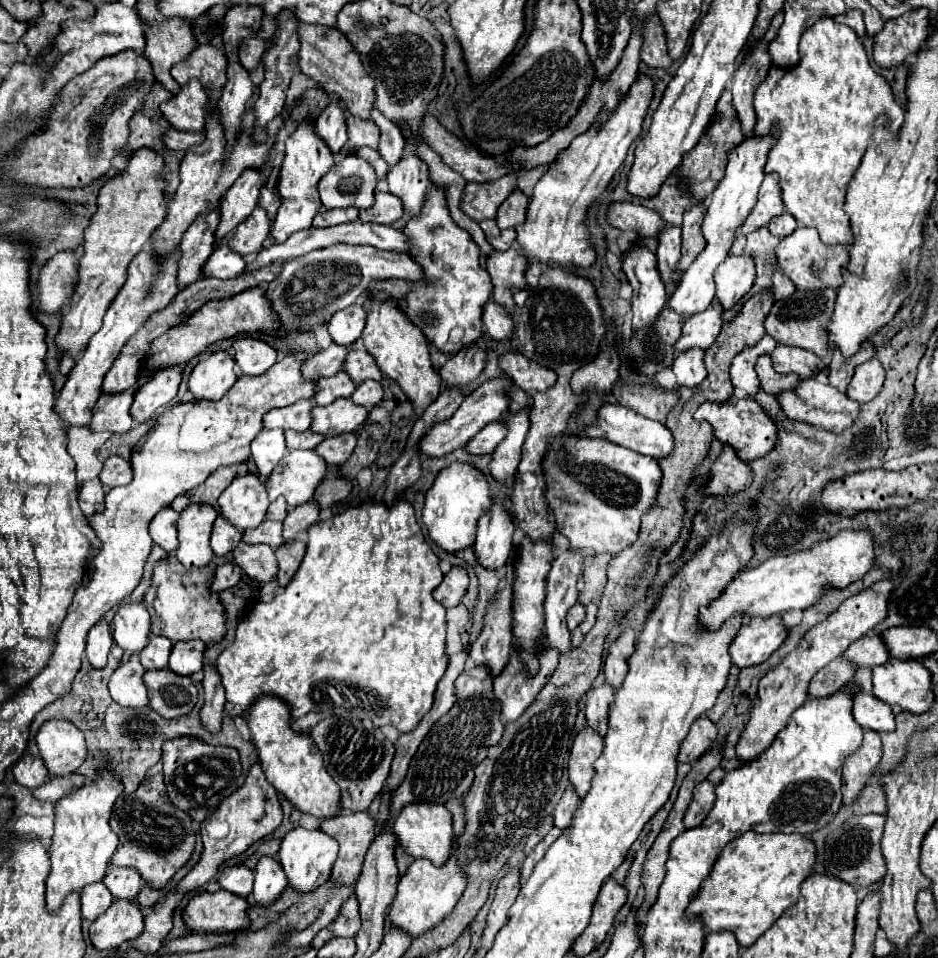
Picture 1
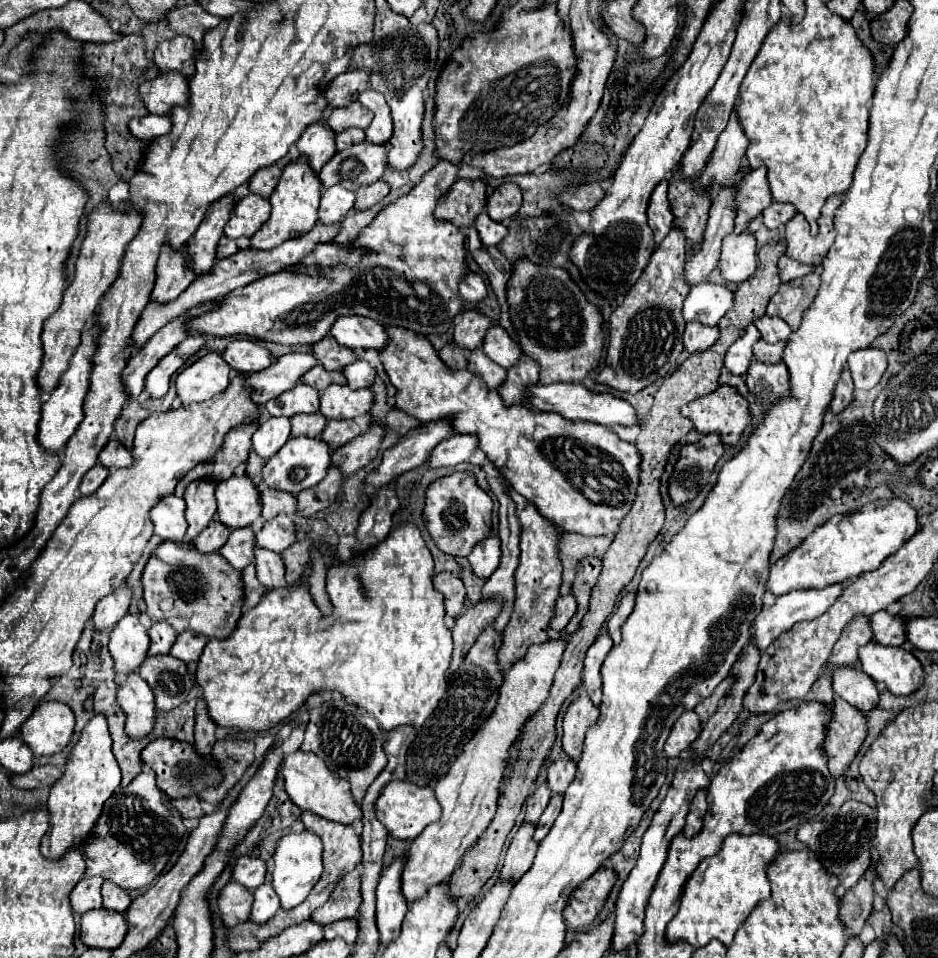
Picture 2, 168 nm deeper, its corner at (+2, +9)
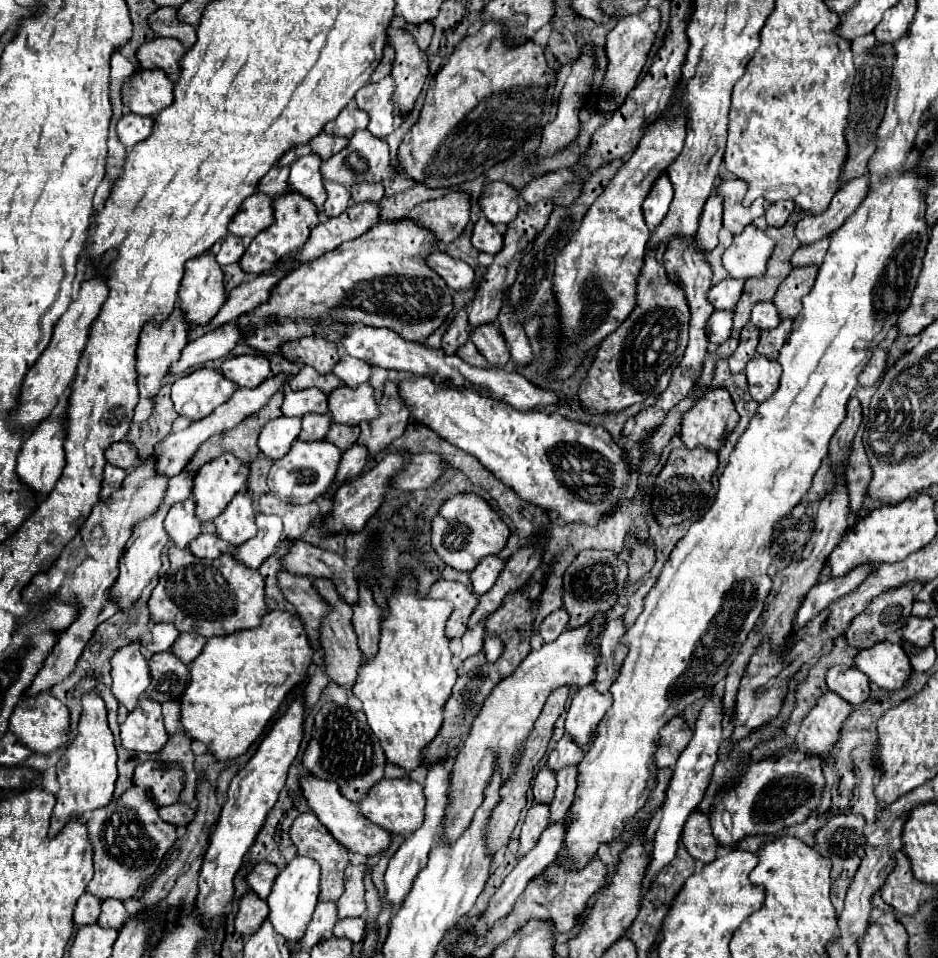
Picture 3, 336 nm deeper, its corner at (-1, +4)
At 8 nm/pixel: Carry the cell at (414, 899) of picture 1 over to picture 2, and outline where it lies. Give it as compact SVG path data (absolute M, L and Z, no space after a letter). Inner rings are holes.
M552 637L552 641L532 645L526 657L510 667L510 671L504 675L502 685L498 687L498 705L494 707L494 713L486 717L484 725L480 725L474 737L462 747L462 753L456 757L454 765L450 765L446 777L436 783L434 793L436 801L442 807L442 817L436 823L430 823L408 849L408 861L402 875L402 891L408 903L414 903L422 895L426 895L432 885L446 881L460 865L464 853L490 825L496 813L498 797L502 795L500 791L504 769L510 759L510 745L518 739L518 733L522 733L522 725L546 701L554 671L560 665L564 649L566 641Z

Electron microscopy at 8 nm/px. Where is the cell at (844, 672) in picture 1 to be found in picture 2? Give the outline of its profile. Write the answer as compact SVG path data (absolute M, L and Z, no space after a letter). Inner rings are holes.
M858 615L852 619L846 629L842 631L842 637L834 645L834 651L830 655L830 663L842 667L842 665L854 665L858 661L858 649L864 647L872 639L870 633L870 617Z

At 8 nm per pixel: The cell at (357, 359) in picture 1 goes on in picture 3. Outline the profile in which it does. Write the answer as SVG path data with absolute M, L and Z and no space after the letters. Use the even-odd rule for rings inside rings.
M309 336L295 342L287 342L281 346L281 354L287 360L299 362L303 366L313 366L319 374L333 372L335 364L339 362L337 344L327 340L325 336Z

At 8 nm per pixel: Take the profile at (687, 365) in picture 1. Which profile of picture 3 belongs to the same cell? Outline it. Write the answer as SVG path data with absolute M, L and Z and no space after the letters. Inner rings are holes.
M715 310L707 320L707 336L711 344L723 344L731 336L733 310Z

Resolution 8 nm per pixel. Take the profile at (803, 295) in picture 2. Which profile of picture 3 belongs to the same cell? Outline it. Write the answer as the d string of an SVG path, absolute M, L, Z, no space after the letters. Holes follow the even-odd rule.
M817 266L797 268L785 278L783 286L777 290L773 298L773 304L781 320L791 320L801 312L801 298L809 294L815 278L817 278Z

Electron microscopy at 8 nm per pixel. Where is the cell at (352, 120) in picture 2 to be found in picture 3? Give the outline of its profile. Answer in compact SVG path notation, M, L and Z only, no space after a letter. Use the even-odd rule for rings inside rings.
M351 102L333 122L329 122L325 126L325 132L327 134L333 134L333 136L353 136L353 132L357 130L365 130L369 124L369 114L365 114L363 110L357 108L355 102Z

